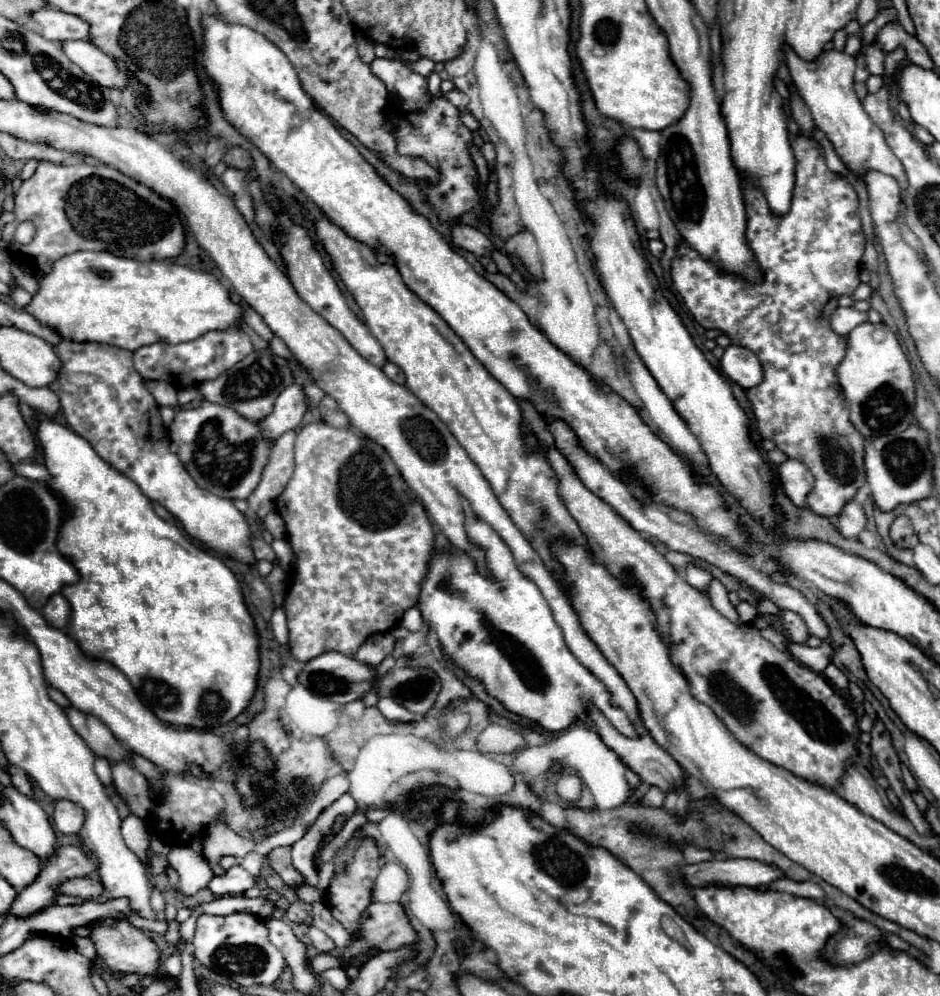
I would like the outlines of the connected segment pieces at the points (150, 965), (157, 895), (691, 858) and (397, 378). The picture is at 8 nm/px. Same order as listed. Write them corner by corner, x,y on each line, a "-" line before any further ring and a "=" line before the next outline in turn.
118,920
114,928
94,928
90,938
96,944
98,956
112,970
138,972
140,976
146,976
158,968
160,954
156,944
142,930
124,920
=
156,886
152,888
152,908
156,910
156,920
164,920
164,896
=
684,848
684,860
688,864
698,864
698,862
706,862
712,860
714,854
708,848
=
386,362
386,364
382,366
382,370
384,370
384,374
386,374
392,382
396,382
396,384
404,384
404,374
402,374
402,370
400,370
396,364

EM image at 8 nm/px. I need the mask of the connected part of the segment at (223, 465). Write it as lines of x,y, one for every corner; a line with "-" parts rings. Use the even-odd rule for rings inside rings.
202,402
198,410
178,410
168,432
170,440
180,448
178,458
200,488
222,498
246,500
258,486
270,446
260,436
256,422
242,418
232,408

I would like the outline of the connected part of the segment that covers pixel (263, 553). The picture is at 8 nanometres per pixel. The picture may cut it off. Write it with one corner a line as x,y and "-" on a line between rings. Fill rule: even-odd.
252,538
252,552
254,552
254,558
260,562
260,560
268,560
272,562
276,556
274,556
274,550
270,548
268,542
260,542
258,538

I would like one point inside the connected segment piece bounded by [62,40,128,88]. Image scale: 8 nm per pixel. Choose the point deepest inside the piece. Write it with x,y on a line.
92,60

